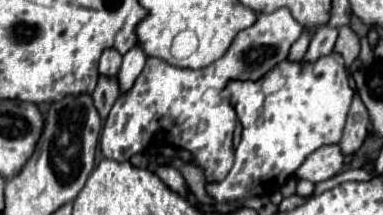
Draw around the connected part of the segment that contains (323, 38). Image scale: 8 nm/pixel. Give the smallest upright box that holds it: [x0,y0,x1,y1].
[303,24,337,60]

